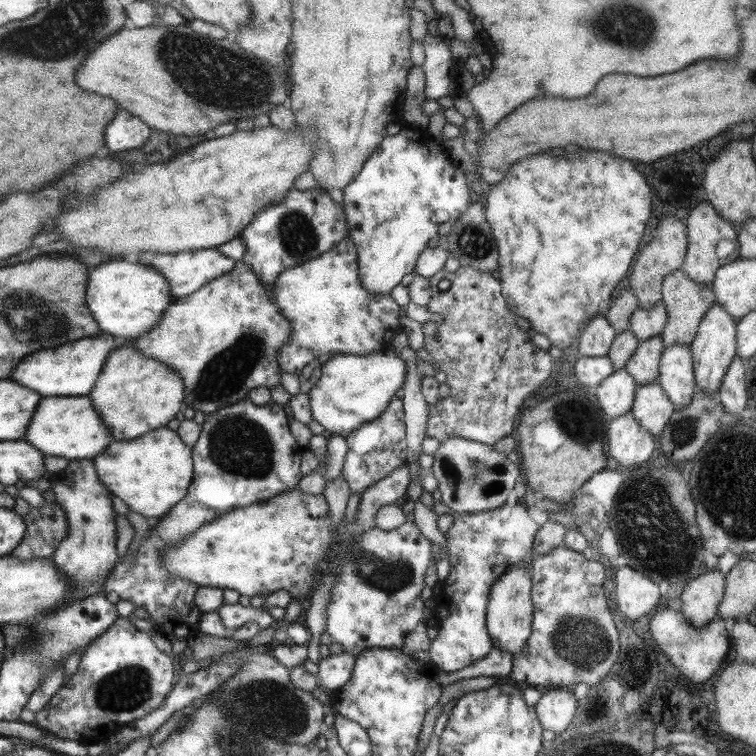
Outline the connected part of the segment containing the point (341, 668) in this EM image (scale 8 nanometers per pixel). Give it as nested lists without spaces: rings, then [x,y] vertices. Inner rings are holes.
[[[343,651],[339,654],[331,654],[325,659],[320,659],[317,669],[317,681],[320,681],[320,688],[335,691],[349,680],[354,668],[355,657]]]

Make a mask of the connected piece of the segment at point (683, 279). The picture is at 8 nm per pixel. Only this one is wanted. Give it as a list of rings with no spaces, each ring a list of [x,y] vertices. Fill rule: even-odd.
[[[680,270],[671,272],[662,280],[662,302],[666,305],[666,326],[660,333],[660,338],[665,345],[675,344],[690,345],[698,332],[699,320],[713,307],[716,302],[712,284],[695,284],[690,277],[685,276]]]

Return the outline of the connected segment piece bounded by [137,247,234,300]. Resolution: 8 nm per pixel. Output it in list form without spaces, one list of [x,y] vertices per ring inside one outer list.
[[[217,247],[201,248],[201,250],[191,250],[191,252],[175,252],[176,254],[153,254],[153,252],[143,252],[139,254],[139,262],[147,264],[148,268],[154,270],[167,280],[171,288],[171,297],[179,300],[189,296],[204,284],[211,280],[218,279],[221,275],[226,275],[234,268],[234,261],[229,257],[222,256]]]

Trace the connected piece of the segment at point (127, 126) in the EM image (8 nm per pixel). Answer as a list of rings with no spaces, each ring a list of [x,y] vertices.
[[[121,109],[107,124],[105,146],[110,155],[116,156],[119,152],[140,149],[143,144],[149,142],[149,134],[151,130],[147,128],[147,124]]]

